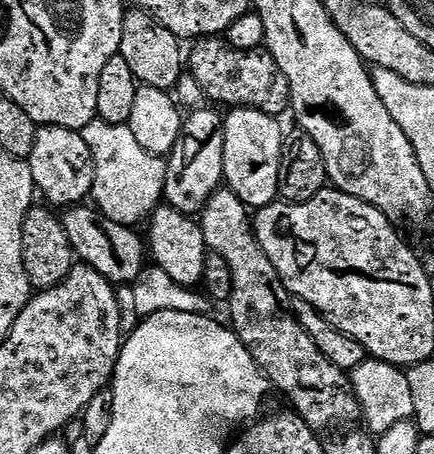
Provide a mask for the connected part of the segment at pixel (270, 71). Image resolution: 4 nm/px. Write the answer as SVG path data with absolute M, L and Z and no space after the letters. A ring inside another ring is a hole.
M220 36L201 38L193 46L196 47L187 55L186 66L209 103L224 108L249 106L273 116L283 115L283 110L285 113L289 109L290 84L267 48L236 50Z

